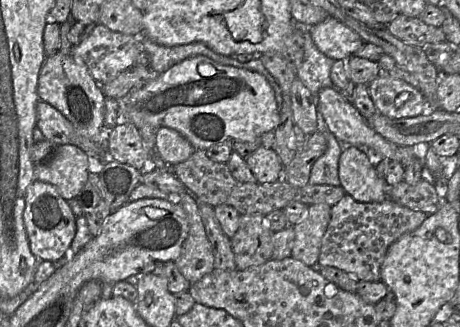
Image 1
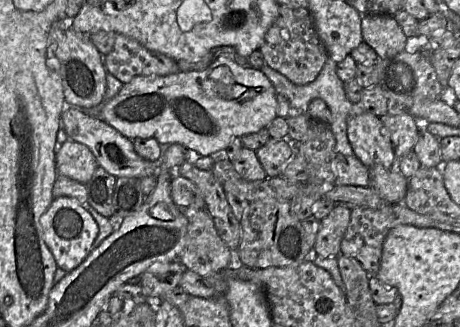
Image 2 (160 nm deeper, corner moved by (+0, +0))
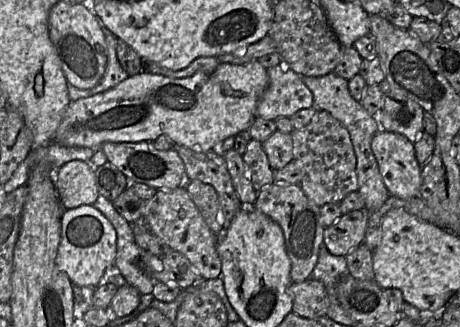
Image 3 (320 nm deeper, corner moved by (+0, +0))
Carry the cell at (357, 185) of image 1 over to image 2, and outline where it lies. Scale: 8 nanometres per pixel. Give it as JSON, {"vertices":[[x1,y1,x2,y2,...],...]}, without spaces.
{"vertices":[[382,165,369,168,370,184,379,196,389,204,403,202,407,192,408,179,398,170,388,170]]}

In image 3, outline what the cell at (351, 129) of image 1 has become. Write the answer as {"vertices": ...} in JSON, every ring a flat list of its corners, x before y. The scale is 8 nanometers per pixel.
{"vertices":[[380,130,372,139,371,149,390,195,418,197,422,166,416,159,414,143,399,133]]}

